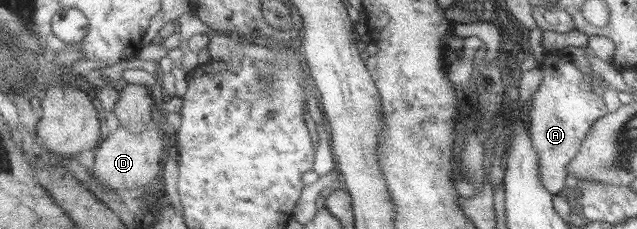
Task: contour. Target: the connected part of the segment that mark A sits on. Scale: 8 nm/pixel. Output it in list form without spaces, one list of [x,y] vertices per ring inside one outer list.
[[[563,50],[544,54],[538,68],[542,71],[542,80],[529,99],[528,119],[531,139],[539,157],[538,177],[551,194],[556,194],[565,185],[566,167],[581,147],[585,133],[608,110],[602,97],[592,92],[590,85],[583,87],[583,73]]]

